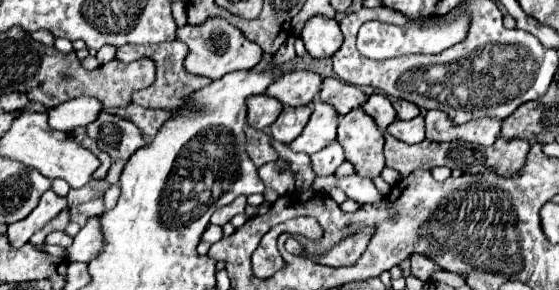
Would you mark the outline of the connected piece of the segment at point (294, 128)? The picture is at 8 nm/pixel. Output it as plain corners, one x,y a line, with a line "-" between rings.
311,105
299,107
285,106
282,114
278,116
278,120
270,126
270,134
274,136
274,140
290,144
296,136
300,136
304,126
308,124
308,118
310,118
312,109

